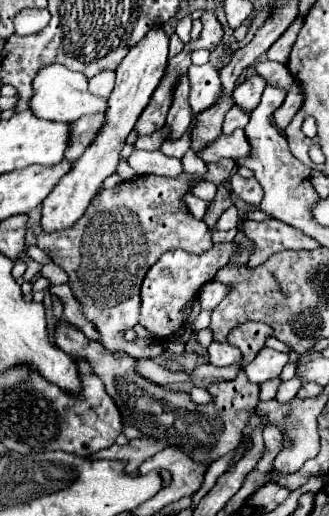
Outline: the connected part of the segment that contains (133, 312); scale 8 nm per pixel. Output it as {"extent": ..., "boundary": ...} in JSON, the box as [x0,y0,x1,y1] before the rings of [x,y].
{"extent":[38,159,234,359],"boundary":[[[232,159],[208,163],[208,173],[203,176],[186,173],[180,177],[136,175],[130,181],[122,181],[116,189],[100,191],[84,217],[68,231],[50,235],[38,233],[38,247],[68,273],[68,285],[80,301],[84,315],[96,323],[104,347],[110,351],[124,351],[137,359],[154,358],[165,352],[161,341],[136,338],[128,342],[124,339],[124,331],[140,323],[142,279],[168,249],[200,255],[212,247],[208,227],[194,227],[194,219],[188,215],[188,207],[180,197],[190,192],[189,183],[192,181],[205,179],[216,185],[224,183],[234,165]]]}

